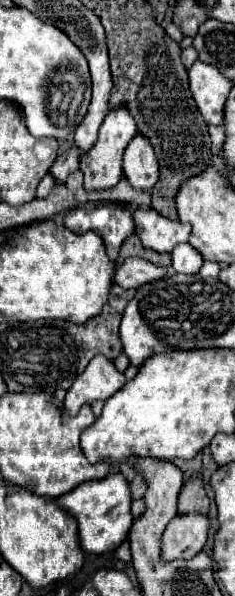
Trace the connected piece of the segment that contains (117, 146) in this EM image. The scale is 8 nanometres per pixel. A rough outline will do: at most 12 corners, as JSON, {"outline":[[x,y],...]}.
{"outline":[[113,109],[95,147],[81,157],[87,191],[123,179],[123,153],[135,135],[127,109]]}

